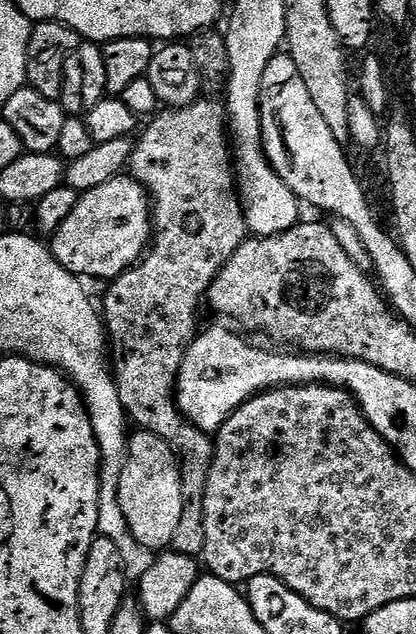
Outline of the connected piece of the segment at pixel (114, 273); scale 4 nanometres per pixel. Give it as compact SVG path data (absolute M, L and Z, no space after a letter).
M131 176L106 180L98 188L85 190L62 228L51 235L52 255L62 268L85 279L119 278L144 257L154 237L152 207L144 185Z

